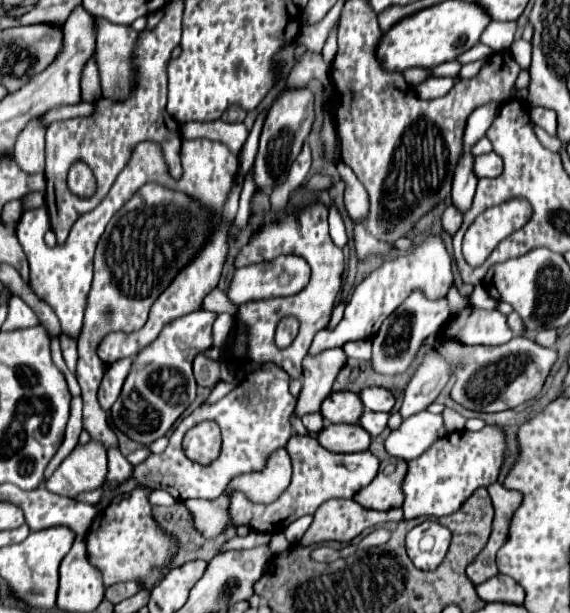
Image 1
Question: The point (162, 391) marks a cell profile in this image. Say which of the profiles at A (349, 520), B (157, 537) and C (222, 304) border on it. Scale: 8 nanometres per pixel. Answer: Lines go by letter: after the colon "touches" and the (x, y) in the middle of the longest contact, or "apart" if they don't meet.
A: apart
B: apart
C: touches (210, 310)

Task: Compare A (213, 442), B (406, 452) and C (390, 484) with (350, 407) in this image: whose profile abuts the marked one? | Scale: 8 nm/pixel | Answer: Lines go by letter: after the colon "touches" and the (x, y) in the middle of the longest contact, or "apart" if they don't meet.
A: apart
B: apart
C: apart

